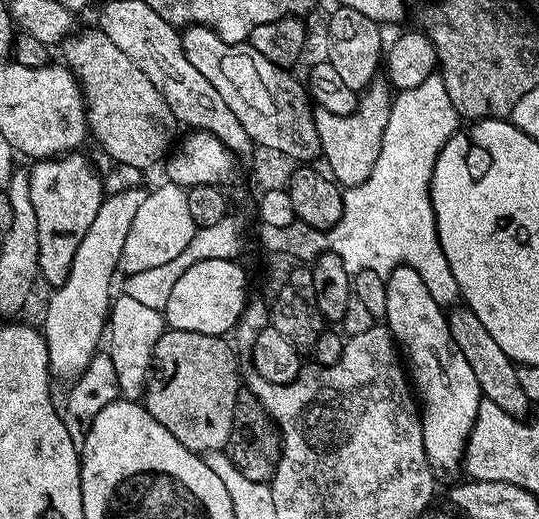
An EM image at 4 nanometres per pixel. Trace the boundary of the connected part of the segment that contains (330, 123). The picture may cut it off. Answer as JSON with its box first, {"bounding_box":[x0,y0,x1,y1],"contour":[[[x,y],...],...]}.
{"bounding_box":[314,77,393,188],"contour":[[[375,77],[352,113],[337,115],[328,113],[328,109],[323,107],[314,107],[316,133],[322,142],[320,155],[323,160],[326,158],[330,166],[329,174],[333,182],[347,188],[368,181],[368,173],[372,173],[372,165],[376,165],[376,157],[380,157],[380,145],[384,145],[384,129],[388,125],[388,113],[393,104],[389,82],[385,78]]]}

